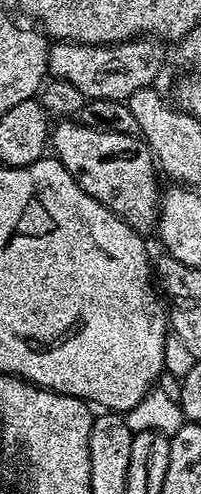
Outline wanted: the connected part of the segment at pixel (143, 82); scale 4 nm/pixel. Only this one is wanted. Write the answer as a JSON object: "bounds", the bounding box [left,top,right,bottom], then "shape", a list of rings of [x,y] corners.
{"bounds":[48,36,167,102],"shape":[[[153,36],[131,38],[128,42],[111,42],[104,46],[93,46],[87,42],[55,41],[48,50],[48,74],[50,78],[68,80],[76,84],[86,99],[107,98],[126,102],[132,92],[151,87],[162,74],[166,62],[167,47]]]}

